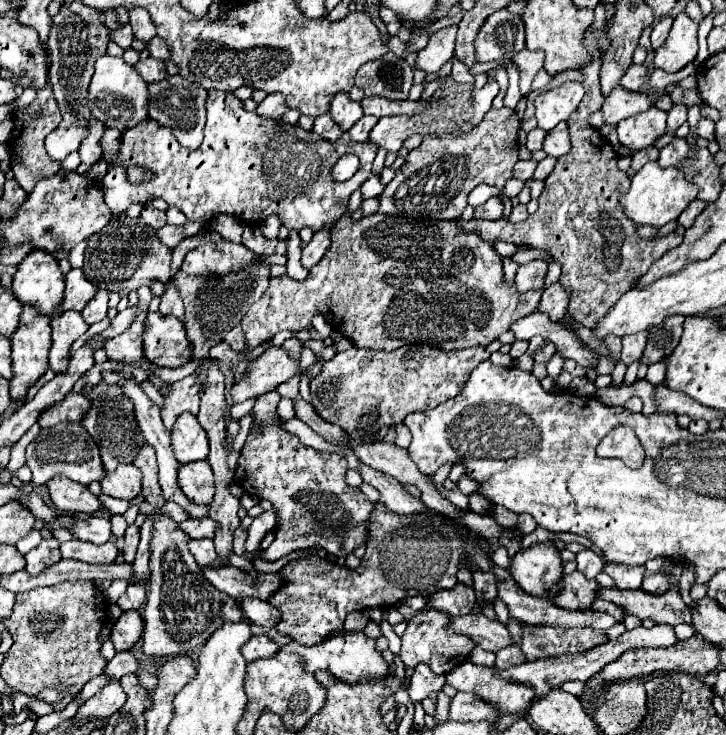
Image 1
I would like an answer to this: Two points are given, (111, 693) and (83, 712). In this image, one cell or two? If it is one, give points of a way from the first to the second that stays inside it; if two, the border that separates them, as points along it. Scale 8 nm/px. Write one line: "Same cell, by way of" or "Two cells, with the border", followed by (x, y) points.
Same cell, by way of (98, 704)

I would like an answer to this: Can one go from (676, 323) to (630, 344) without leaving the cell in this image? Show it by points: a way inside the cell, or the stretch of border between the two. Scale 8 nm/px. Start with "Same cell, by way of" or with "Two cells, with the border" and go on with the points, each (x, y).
Two cells, with the border (641, 361), (644, 350), (647, 348), (648, 331)

